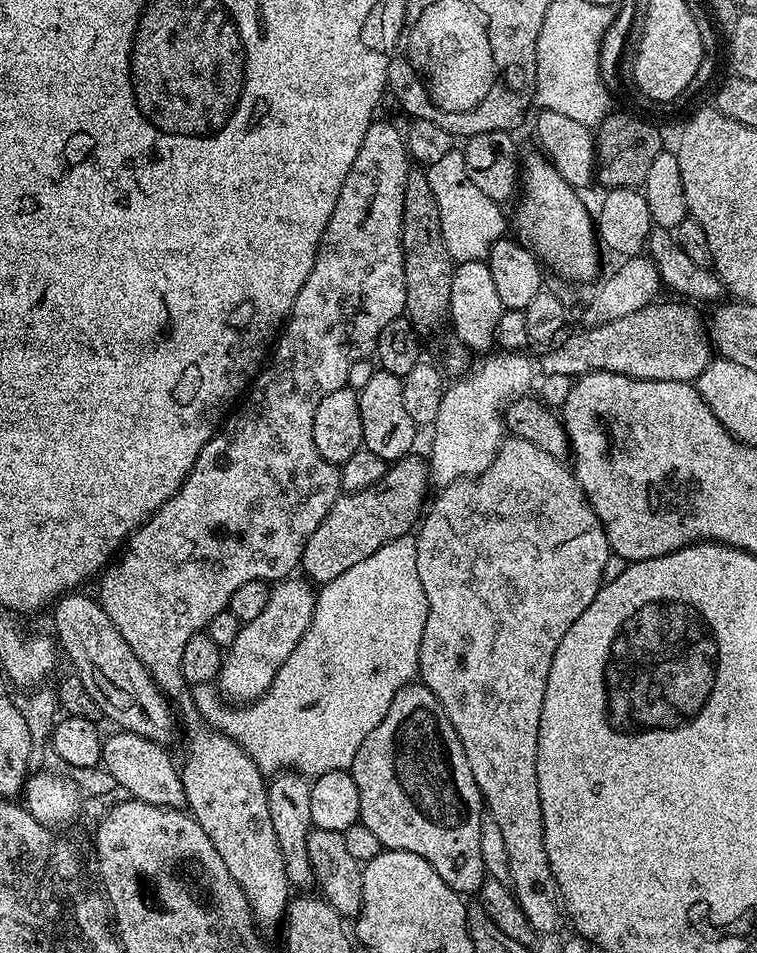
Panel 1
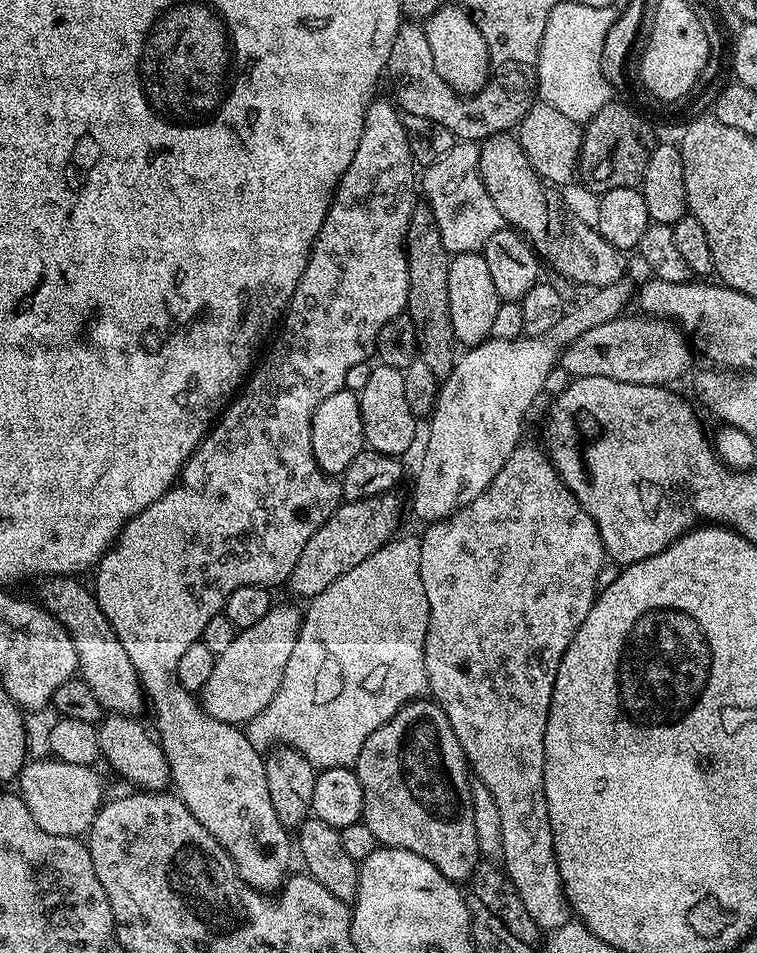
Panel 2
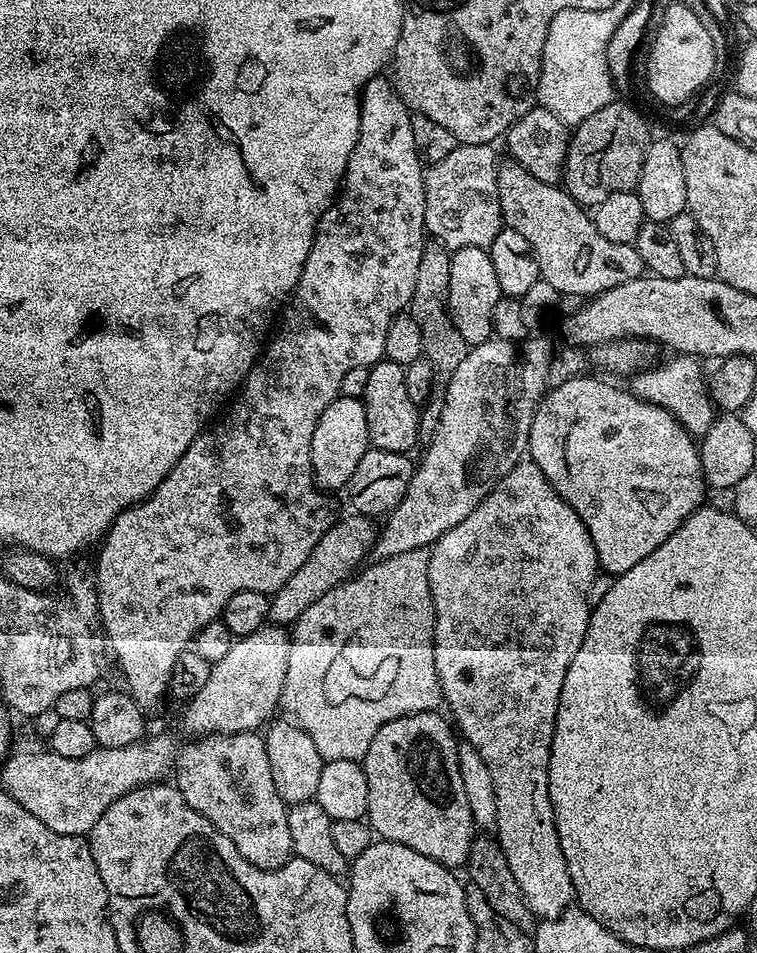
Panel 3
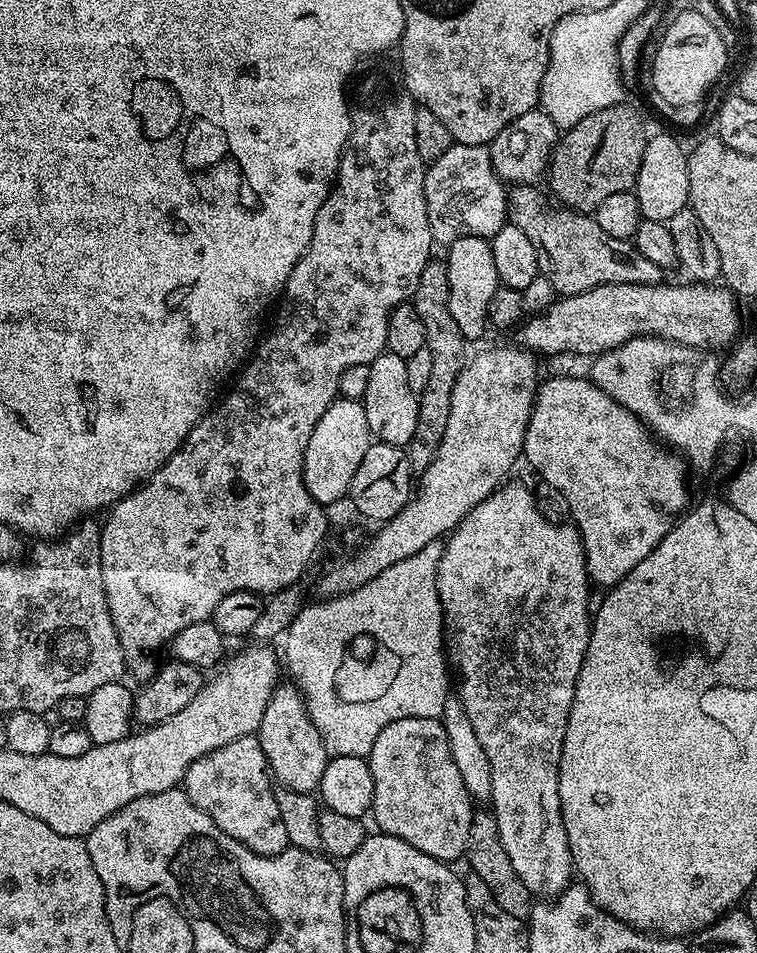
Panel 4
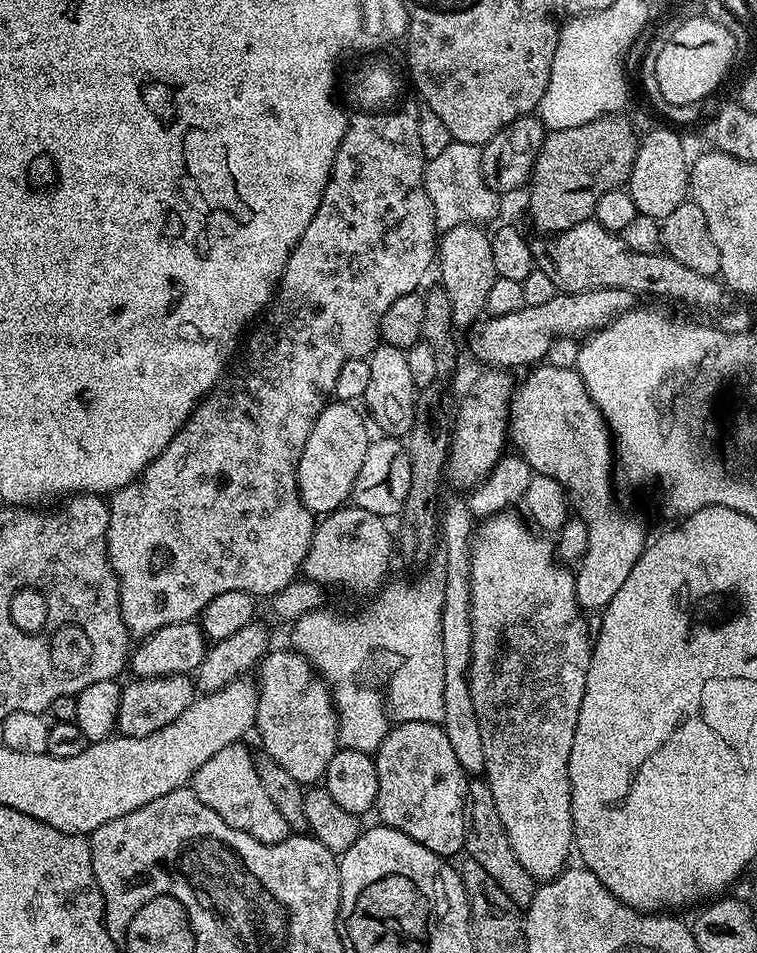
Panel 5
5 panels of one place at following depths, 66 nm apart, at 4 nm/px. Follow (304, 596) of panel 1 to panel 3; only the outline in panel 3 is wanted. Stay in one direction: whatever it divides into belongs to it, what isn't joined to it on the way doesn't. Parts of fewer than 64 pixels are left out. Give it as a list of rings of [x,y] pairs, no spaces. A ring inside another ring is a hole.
[[[265,626],[254,634],[233,639],[228,653],[212,665],[210,679],[202,685],[202,690],[187,701],[185,726],[196,732],[192,734],[222,736],[263,729],[280,708],[289,658],[290,636],[283,627]]]

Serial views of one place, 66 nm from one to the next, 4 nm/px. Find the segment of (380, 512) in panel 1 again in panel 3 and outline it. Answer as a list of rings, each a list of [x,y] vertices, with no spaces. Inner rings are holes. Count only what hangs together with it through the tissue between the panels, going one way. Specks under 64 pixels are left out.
[[[349,514],[345,520],[337,519],[325,532],[322,538],[318,538],[318,546],[310,550],[310,558],[302,562],[296,571],[278,591],[271,593],[268,606],[268,620],[276,626],[291,626],[296,619],[322,594],[326,594],[332,588],[337,588],[353,575],[353,572],[366,556],[373,551],[373,544],[376,541],[378,528],[369,517],[359,514]]]

